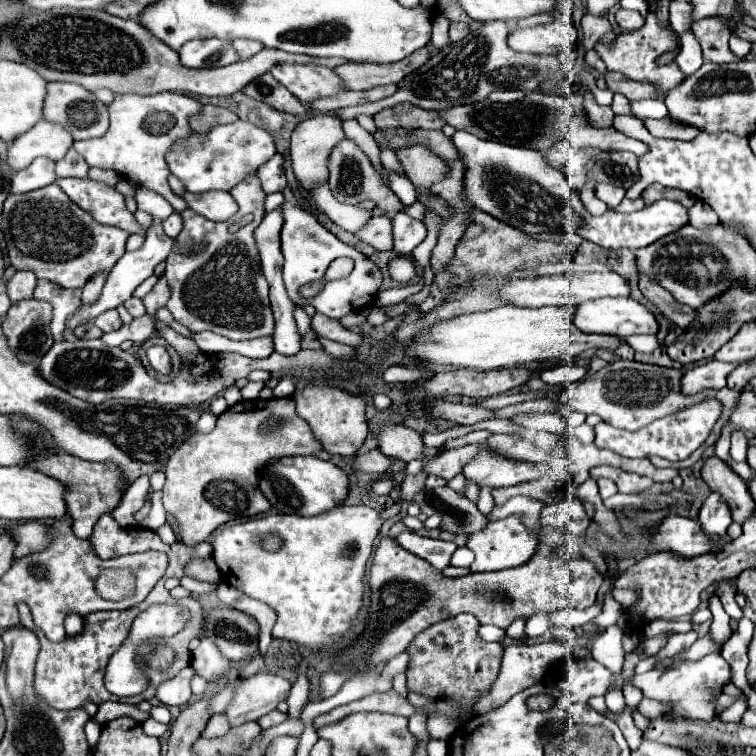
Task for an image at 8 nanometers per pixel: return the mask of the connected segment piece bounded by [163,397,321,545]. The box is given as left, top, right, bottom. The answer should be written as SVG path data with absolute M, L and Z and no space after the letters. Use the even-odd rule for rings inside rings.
M293 397L241 401L219 415L209 435L191 435L169 457L167 481L163 487L165 511L175 517L185 545L201 543L227 521L253 517L271 509L271 503L259 489L259 469L263 465L291 455L315 455L317 451L321 451L319 441L311 437L311 429L305 421L297 417ZM269 417L279 417L283 423L273 433L261 435L259 427Z

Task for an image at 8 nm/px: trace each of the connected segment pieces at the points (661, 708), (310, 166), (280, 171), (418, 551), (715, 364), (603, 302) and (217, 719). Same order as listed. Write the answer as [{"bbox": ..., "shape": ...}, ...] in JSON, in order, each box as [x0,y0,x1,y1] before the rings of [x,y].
[{"bbox":[637,698,671,720],"shape":[[[643,698],[637,706],[637,710],[651,720],[655,719],[663,712],[669,711],[669,709],[671,709],[671,705],[668,703],[659,703],[658,701],[646,698]]]},{"bbox":[291,115,343,189],"shape":[[[315,115],[311,119],[301,121],[293,135],[291,135],[291,165],[295,171],[295,177],[305,189],[311,189],[315,181],[327,181],[327,157],[331,149],[340,141],[343,141],[343,125],[339,117],[331,115]]]},{"bbox":[259,153,287,193],"shape":[[[275,153],[267,163],[263,163],[259,167],[259,179],[261,179],[261,185],[263,185],[265,193],[275,193],[275,191],[283,191],[285,189],[287,179],[285,179],[283,163],[285,163],[283,155]]]},{"bbox":[395,531,457,571],"shape":[[[403,531],[397,539],[395,539],[405,551],[425,559],[427,563],[431,563],[437,571],[443,571],[449,561],[451,555],[455,553],[457,545],[449,543],[449,541],[439,541],[439,539],[429,539],[429,537],[421,537],[413,531]]]},{"bbox":[683,359,741,395],"shape":[[[709,359],[703,365],[697,365],[695,369],[687,371],[683,375],[683,393],[691,395],[697,393],[699,389],[713,387],[721,389],[727,385],[727,375],[741,363],[723,363],[717,359]]]},{"bbox":[575,297,659,337],"shape":[[[605,297],[599,301],[577,305],[577,309],[579,313],[575,313],[575,325],[587,333],[611,333],[615,337],[625,337],[625,335],[639,335],[639,333],[655,335],[659,331],[653,311],[631,297],[611,297],[611,299]]]},{"bbox":[201,715,229,739],"shape":[[[211,715],[211,719],[207,721],[205,725],[205,731],[201,737],[207,737],[207,739],[215,739],[215,737],[223,737],[225,733],[229,731],[229,723],[225,719],[225,715]]]}]

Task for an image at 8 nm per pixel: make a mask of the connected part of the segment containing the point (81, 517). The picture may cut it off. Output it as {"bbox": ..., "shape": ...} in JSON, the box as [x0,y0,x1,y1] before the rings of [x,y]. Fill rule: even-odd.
{"bbox":[29,453,125,539],"shape":[[[59,453],[59,457],[47,457],[47,461],[35,461],[35,465],[29,467],[39,469],[41,473],[47,473],[49,477],[55,477],[67,485],[67,505],[69,505],[69,515],[73,517],[73,529],[77,537],[89,539],[99,517],[111,513],[121,503],[125,477],[123,471],[111,461],[91,463],[67,453]]]}

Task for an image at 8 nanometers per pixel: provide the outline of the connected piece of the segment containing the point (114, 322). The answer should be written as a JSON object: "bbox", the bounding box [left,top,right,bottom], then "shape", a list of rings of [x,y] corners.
{"bbox":[93,309,123,333],"shape":[[[111,309],[111,311],[105,311],[105,313],[101,313],[99,317],[95,317],[93,325],[99,327],[103,333],[109,333],[109,331],[121,329],[123,323],[121,323],[121,319],[119,319],[119,313],[117,313],[115,309]]]}

